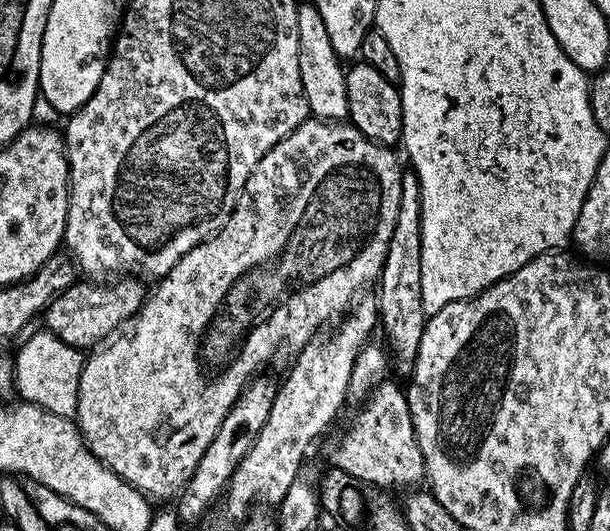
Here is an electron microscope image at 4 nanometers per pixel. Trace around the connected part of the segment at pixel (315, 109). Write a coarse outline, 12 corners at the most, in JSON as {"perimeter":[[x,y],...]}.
{"perimeter":[[315,3],[298,7],[298,70],[313,117],[348,120],[345,65]]}

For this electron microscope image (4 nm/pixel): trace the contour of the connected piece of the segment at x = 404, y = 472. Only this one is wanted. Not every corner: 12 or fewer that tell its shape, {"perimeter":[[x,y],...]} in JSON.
{"perimeter":[[381,381],[332,452],[378,489],[425,483],[407,391]]}

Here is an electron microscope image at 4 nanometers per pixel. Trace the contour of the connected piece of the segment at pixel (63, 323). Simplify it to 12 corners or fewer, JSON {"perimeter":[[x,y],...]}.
{"perimeter":[[143,279],[77,282],[42,313],[43,327],[92,350],[129,323]]}

